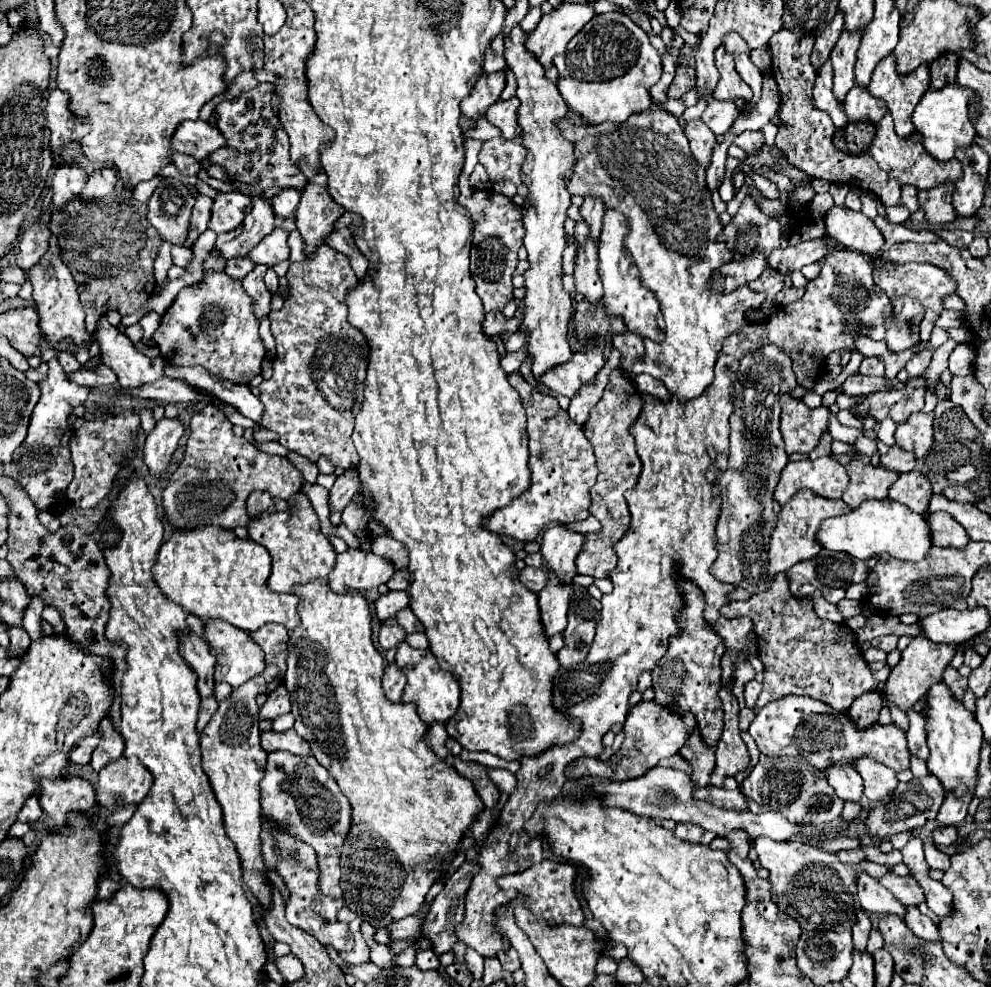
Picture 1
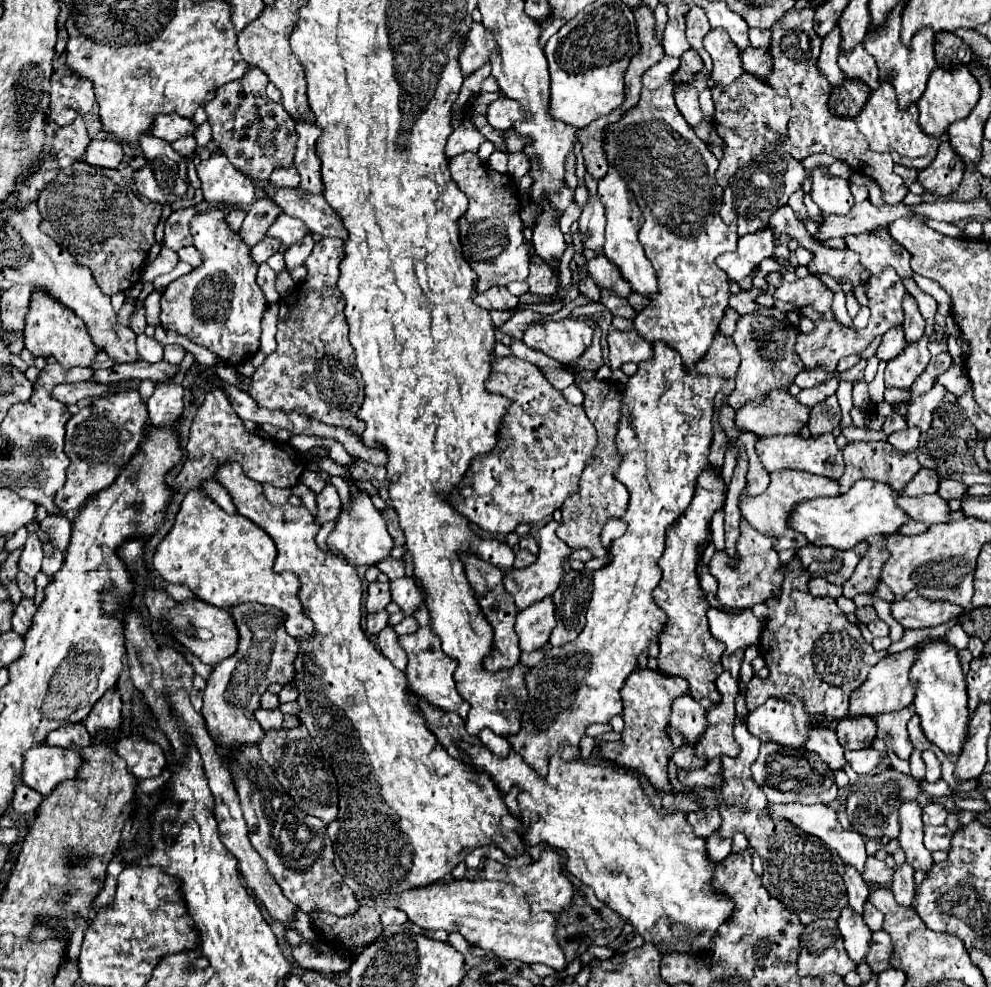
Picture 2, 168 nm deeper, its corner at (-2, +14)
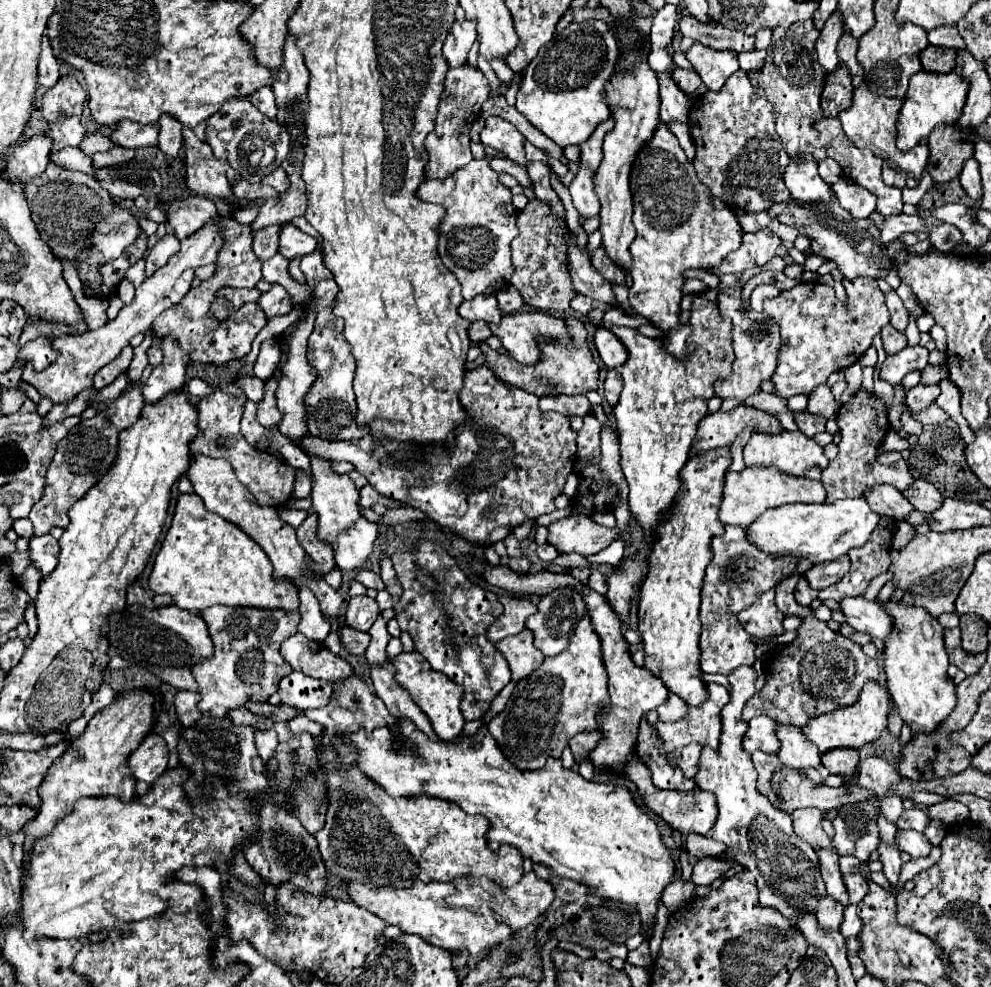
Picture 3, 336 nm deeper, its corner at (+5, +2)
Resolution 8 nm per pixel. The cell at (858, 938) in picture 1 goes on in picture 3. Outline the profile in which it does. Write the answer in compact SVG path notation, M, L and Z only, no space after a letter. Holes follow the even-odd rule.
M818 853L818 857L820 857L820 871L822 871L822 879L826 883L828 895L834 897L844 907L848 907L850 897L848 897L848 889L844 885L842 873L840 873L838 855L834 855L834 853Z

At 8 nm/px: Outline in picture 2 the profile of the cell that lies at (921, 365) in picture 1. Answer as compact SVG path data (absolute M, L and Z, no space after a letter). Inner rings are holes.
M907 295L903 299L903 311L905 311L905 319L903 319L903 329L905 329L905 337L907 343L919 341L919 337L923 337L923 329L925 329L925 319L921 317L919 309L917 309L917 301Z

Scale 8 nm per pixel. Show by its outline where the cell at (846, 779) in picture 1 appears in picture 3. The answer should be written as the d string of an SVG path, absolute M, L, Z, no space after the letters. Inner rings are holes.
M778 725L776 733L782 743L778 757L784 765L794 767L794 769L808 769L808 767L822 765L820 749L816 749L816 745L812 745L812 741L808 741L798 727Z

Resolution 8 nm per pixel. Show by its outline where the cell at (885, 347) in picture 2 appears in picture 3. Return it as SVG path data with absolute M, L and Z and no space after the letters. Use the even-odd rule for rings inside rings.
M886 325L882 331L880 331L880 335L882 335L882 345L884 345L884 351L890 355L894 355L894 353L898 353L898 351L902 351L904 347L906 347L906 335L902 335L902 333L898 333L896 329L892 329L892 325Z

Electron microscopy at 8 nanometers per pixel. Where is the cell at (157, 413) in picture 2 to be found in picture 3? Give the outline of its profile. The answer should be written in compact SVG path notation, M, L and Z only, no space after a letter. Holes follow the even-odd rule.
M162 337L162 351L164 361L152 371L152 375L142 383L142 395L144 403L154 405L168 393L176 393L186 383L186 365L188 357L184 357L184 351L178 349L176 341L172 337Z

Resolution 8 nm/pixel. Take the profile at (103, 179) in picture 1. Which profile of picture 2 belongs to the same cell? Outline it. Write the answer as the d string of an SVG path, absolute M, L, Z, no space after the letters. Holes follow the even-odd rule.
M101 139L101 141L91 141L89 147L87 147L87 153L85 153L85 161L89 165L95 165L95 167L109 167L109 169L115 169L121 159L123 159L125 151L123 151L123 145L115 139Z

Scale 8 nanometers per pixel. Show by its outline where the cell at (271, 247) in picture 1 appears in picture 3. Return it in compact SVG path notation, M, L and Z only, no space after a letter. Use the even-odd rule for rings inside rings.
M284 223L280 227L280 253L286 259L296 259L296 257L304 257L308 253L312 253L316 249L316 239L302 233L298 227L294 227L292 223Z

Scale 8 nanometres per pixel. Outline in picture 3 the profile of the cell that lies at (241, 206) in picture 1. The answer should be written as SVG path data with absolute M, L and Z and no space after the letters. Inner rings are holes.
M184 127L184 151L186 151L186 185L194 195L210 199L232 199L230 165L212 155L208 143L200 141L192 129Z

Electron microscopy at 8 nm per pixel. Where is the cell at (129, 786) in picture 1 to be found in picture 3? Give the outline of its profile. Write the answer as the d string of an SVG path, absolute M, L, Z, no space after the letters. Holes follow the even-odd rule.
M148 733L148 737L144 737L138 749L128 755L126 765L130 767L136 781L146 781L148 785L152 785L156 777L166 771L168 765L166 741L156 733Z

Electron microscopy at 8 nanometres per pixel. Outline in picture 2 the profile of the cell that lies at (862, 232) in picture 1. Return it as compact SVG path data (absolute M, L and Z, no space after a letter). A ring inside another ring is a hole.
M817 167L811 171L811 199L819 205L823 215L845 215L853 207L853 195L849 181L829 173L829 167Z

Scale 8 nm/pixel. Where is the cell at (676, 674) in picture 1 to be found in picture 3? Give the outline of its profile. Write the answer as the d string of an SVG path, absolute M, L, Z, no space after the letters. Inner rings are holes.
M728 447L706 451L688 459L680 471L680 493L660 523L658 541L652 547L648 575L640 591L638 633L646 653L644 669L662 679L668 689L682 697L688 705L700 705L708 697L700 669L698 609L704 571L712 559L710 541L714 535L724 533L718 509L722 501L724 473L728 471L730 461L732 457Z

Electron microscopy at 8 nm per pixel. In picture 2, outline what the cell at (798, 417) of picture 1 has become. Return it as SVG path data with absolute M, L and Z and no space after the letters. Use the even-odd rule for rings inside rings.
M775 389L765 401L747 401L747 405L739 407L735 413L735 427L759 437L799 435L801 427L807 425L809 411L809 407L797 403L787 391Z

